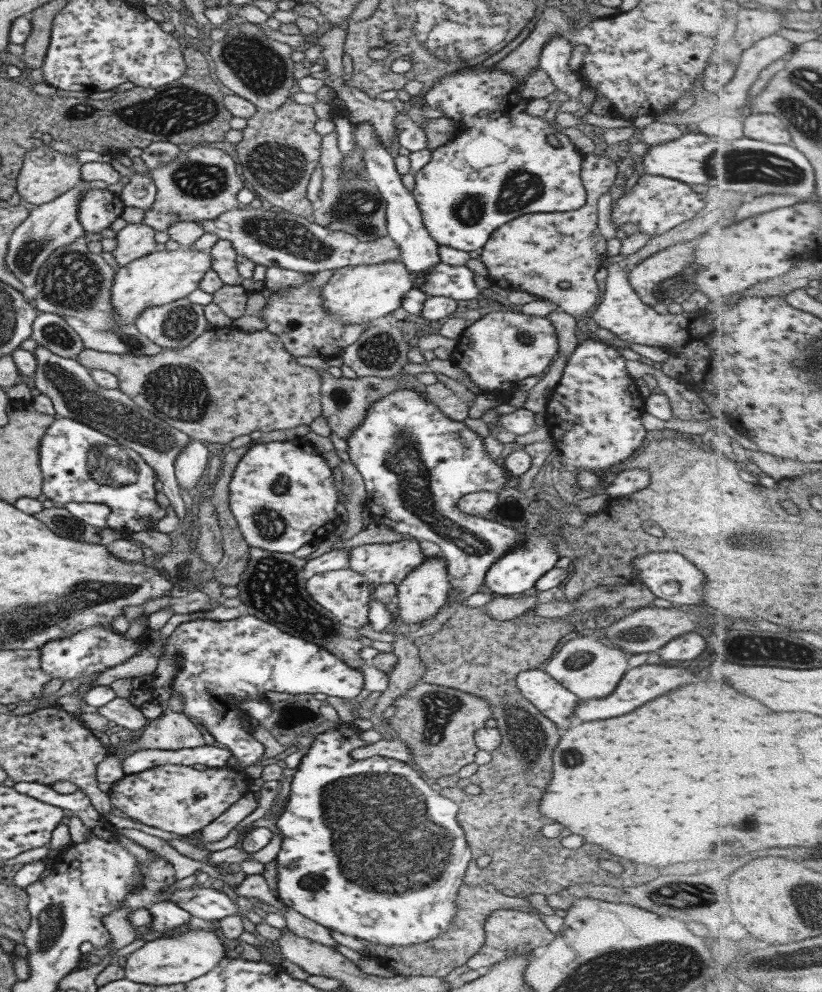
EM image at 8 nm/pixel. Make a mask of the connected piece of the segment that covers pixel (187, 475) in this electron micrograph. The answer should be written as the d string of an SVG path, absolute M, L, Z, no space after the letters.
M191 438L175 460L175 478L182 490L192 490L204 480L204 470L212 454L206 445L202 440Z

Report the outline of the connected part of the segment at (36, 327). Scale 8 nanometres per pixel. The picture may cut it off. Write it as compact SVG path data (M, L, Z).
M52 313L38 314L32 325L31 338L38 346L64 358L75 359L85 349L73 328L60 315Z

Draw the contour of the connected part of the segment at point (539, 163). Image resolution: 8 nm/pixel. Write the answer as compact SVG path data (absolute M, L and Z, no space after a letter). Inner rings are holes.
M476 68L476 70L457 70L450 74L441 76L430 90L425 95L425 104L440 110L443 112L443 116L453 120L459 126L459 131L455 132L449 141L446 141L444 145L433 149L431 152L431 159L415 174L415 189L411 192L422 216L424 227L426 231L432 236L432 239L436 241L439 246L450 246L455 250L462 250L464 252L475 251L484 248L484 244L488 242L492 232L496 231L496 228L500 228L502 224L506 224L508 220L516 218L518 214L534 214L534 212L572 212L574 210L582 208L586 204L586 189L581 181L581 164L583 163L583 157L585 152L581 150L580 145L576 143L571 136L561 133L541 116L528 115L527 110L528 100L524 99L519 94L520 81L509 72L504 69L491 69ZM548 136L554 136L560 144L560 147L554 147L548 142Z

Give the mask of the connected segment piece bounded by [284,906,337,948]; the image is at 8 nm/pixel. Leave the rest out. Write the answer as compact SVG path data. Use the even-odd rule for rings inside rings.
M289 906L285 907L287 908L286 913L284 913L287 930L296 936L301 936L312 942L319 942L324 946L335 948L337 942L332 938L329 928L306 918L303 914L299 914L299 912L296 914L296 910Z

